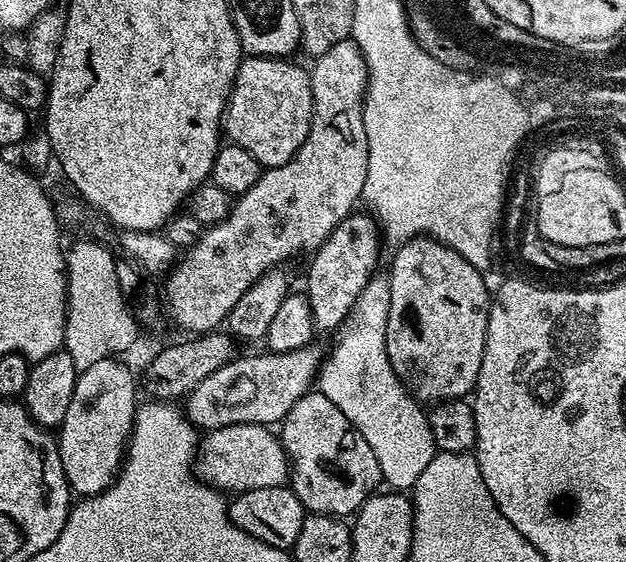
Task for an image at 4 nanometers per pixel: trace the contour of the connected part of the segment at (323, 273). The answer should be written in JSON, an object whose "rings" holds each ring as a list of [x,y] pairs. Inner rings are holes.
{"rings":[[[363,214],[347,215],[333,229],[328,240],[317,251],[311,252],[306,294],[312,310],[312,325],[317,332],[339,328],[352,314],[362,289],[377,272],[382,235],[375,218],[371,214]]]}

